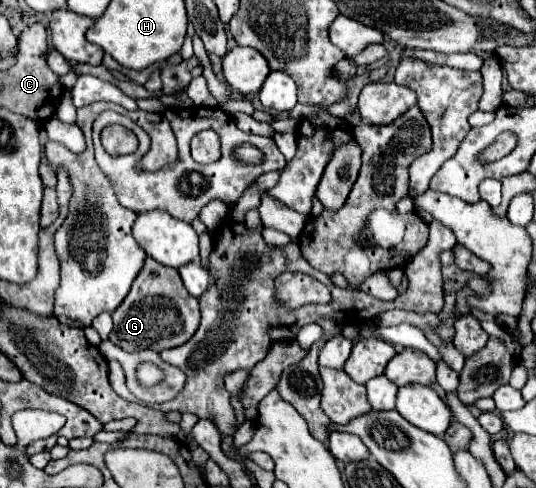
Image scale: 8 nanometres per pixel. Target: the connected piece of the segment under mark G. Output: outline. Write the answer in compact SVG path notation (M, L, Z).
M146 258L146 264L134 280L126 300L114 310L114 330L110 334L110 342L126 352L140 352L146 348L160 352L188 342L198 330L198 324L198 300L186 292L178 270Z

